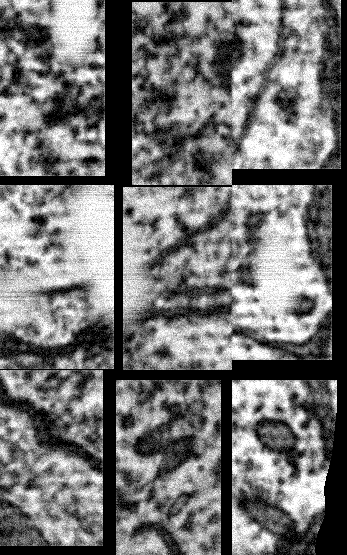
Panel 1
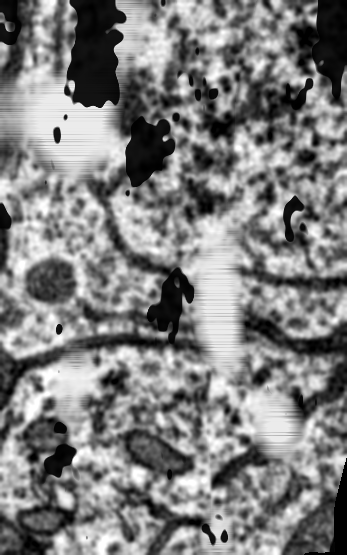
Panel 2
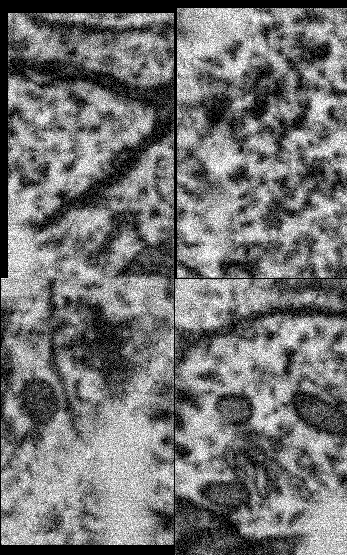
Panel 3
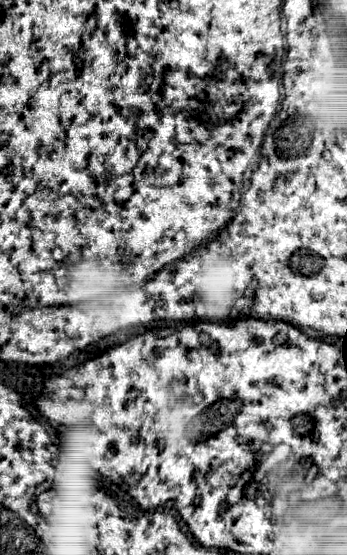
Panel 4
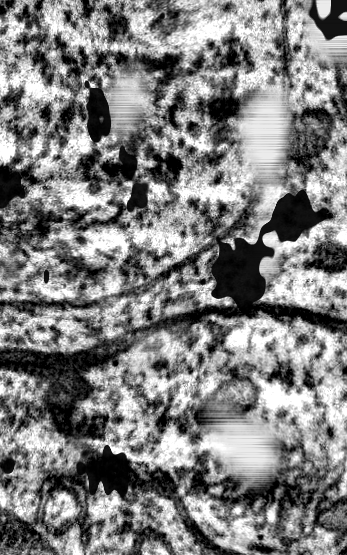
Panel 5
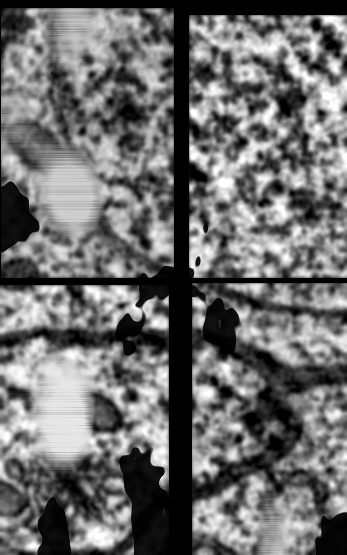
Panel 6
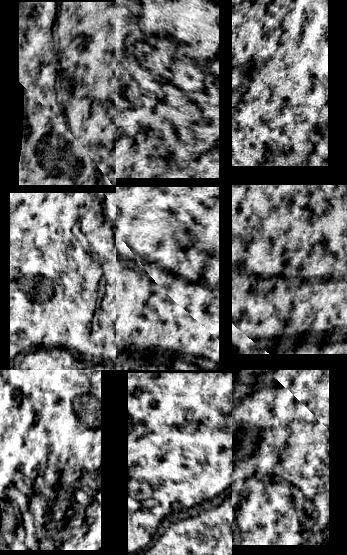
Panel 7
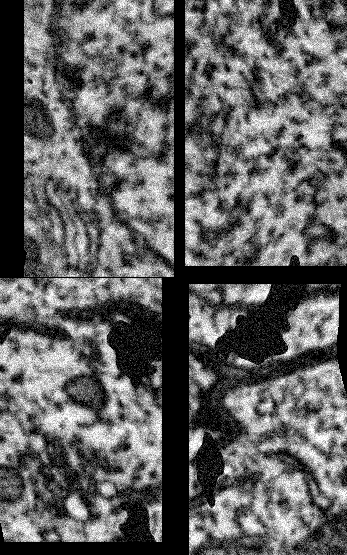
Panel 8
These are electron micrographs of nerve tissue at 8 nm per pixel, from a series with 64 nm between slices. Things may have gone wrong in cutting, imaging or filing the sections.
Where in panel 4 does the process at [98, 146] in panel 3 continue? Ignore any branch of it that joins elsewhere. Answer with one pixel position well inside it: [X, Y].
[138, 405]

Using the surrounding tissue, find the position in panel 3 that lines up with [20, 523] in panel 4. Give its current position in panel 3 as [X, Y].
[146, 252]

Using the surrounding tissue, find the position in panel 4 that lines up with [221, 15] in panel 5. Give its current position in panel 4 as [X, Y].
[210, 33]

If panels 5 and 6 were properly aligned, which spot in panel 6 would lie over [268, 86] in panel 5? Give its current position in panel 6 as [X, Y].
[78, 98]

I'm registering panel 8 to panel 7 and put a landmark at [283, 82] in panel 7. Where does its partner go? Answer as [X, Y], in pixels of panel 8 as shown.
[296, 100]

